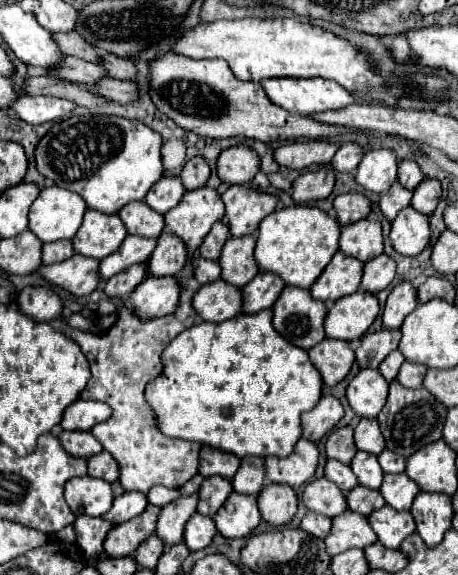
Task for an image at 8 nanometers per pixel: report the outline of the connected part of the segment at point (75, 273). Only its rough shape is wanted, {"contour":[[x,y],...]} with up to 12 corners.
{"contour":[[75,254],[41,266],[43,280],[87,296],[99,284],[99,260]]}

